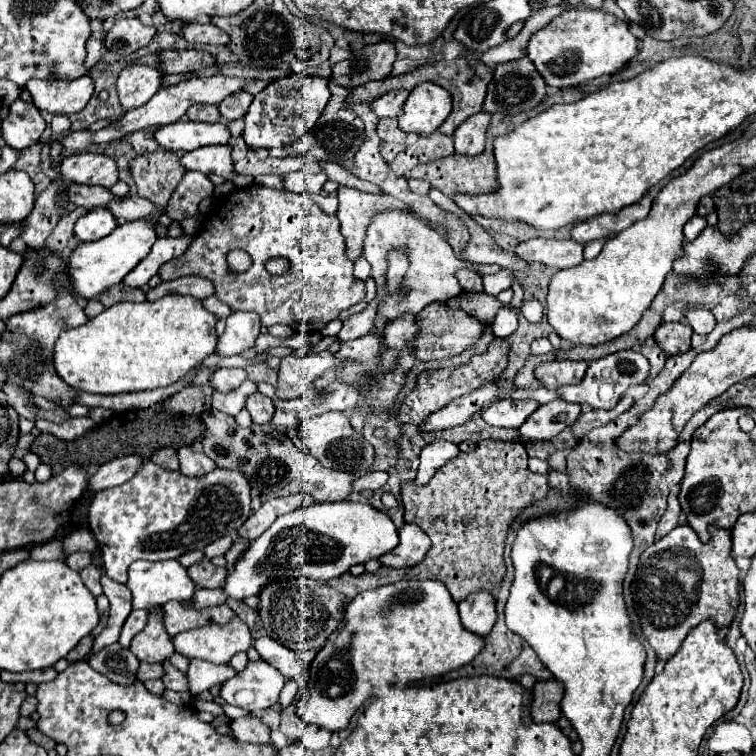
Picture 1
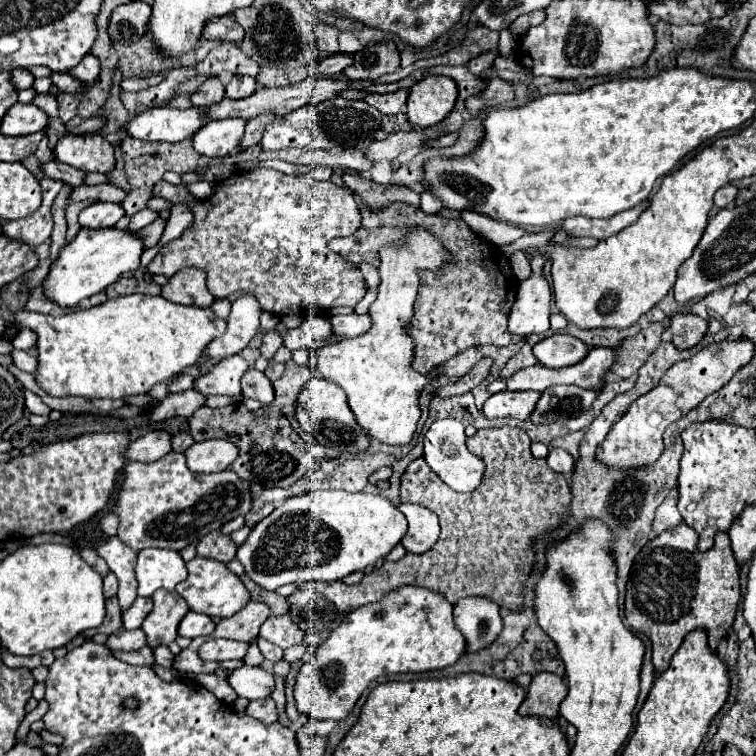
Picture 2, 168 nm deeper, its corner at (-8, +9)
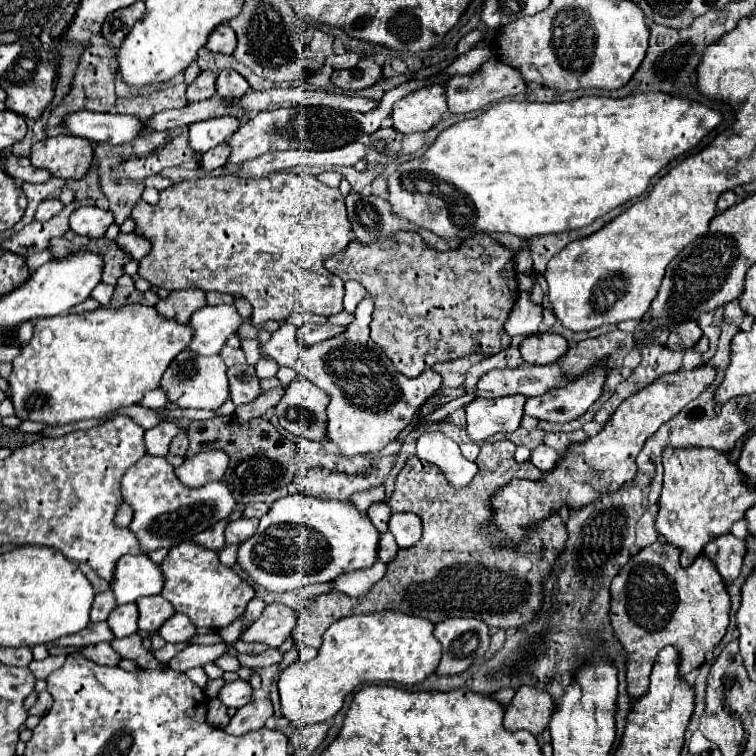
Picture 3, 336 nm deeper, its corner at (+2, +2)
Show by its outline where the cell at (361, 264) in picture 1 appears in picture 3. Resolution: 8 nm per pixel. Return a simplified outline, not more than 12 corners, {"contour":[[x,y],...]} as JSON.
{"contour":[[358,281],[346,283],[344,311],[354,313],[366,297],[366,289]]}

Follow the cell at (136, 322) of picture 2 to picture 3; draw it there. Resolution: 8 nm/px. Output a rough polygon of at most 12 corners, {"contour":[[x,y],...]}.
{"contour":[[146,305],[34,321],[16,417],[142,401],[194,337]]}

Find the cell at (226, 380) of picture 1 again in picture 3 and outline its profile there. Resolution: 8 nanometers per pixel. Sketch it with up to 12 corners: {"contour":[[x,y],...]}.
{"contour":[[182,351],[160,383],[186,409],[230,399],[220,355]]}

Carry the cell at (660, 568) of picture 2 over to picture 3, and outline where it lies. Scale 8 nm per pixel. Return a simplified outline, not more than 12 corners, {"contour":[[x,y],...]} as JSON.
{"contour":[[656,541],[612,579],[610,623],[628,693],[658,651],[700,667],[728,627],[730,595],[706,555],[688,569]]}

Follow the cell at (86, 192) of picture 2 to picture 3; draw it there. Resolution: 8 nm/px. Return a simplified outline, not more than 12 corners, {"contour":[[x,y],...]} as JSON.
{"contour":[[44,199],[36,211],[38,221],[58,215],[60,199]]}

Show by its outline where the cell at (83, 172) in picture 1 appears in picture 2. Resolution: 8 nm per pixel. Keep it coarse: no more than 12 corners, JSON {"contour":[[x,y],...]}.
{"contour":[[64,134],[54,158],[82,172],[114,170],[100,134]]}

